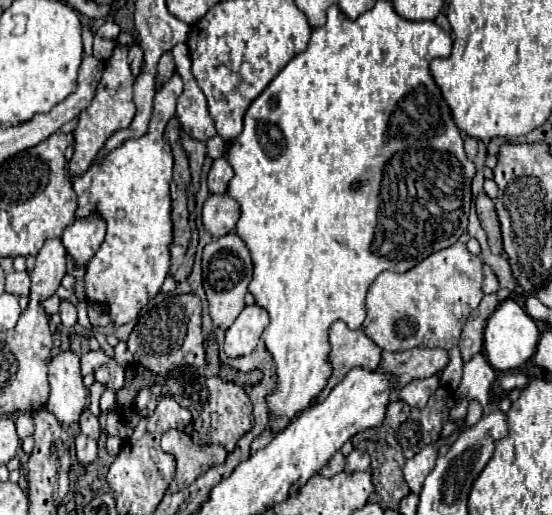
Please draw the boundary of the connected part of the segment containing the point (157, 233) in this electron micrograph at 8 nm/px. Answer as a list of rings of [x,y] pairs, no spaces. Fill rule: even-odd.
[[[174,72],[174,76],[156,92],[154,96],[154,112],[148,124],[148,132],[140,138],[126,140],[120,148],[110,152],[102,166],[92,164],[88,172],[74,178],[74,190],[78,194],[78,210],[76,218],[88,216],[92,210],[100,212],[106,220],[108,232],[104,244],[94,254],[94,258],[86,266],[86,298],[96,304],[104,304],[110,310],[112,324],[122,326],[138,316],[138,312],[160,292],[164,278],[170,268],[170,244],[172,244],[172,200],[170,200],[170,182],[172,182],[172,152],[164,142],[164,128],[168,120],[176,114],[176,100],[182,94],[182,78]]]

